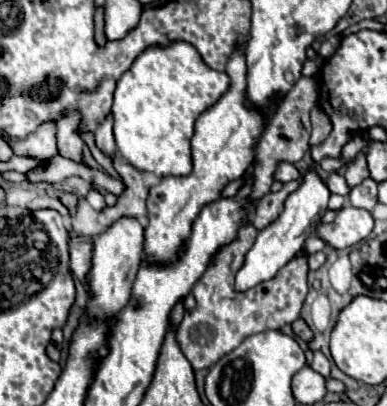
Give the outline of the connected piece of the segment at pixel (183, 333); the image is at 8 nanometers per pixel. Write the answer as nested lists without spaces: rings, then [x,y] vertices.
[[[251,224],[241,228],[241,236],[217,254],[217,260],[209,266],[209,270],[193,288],[197,306],[185,312],[175,334],[175,340],[185,358],[191,362],[193,370],[213,366],[213,362],[237,348],[251,334],[263,330],[279,330],[283,324],[295,322],[299,318],[301,306],[309,290],[307,258],[293,258],[285,268],[281,268],[279,278],[273,278],[265,284],[257,284],[257,288],[251,288],[249,292],[233,292],[233,276],[241,266],[245,248],[253,244],[253,236],[257,236],[257,230]]]

